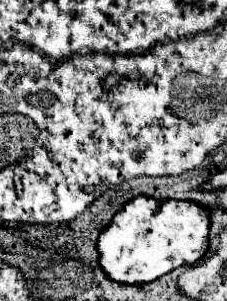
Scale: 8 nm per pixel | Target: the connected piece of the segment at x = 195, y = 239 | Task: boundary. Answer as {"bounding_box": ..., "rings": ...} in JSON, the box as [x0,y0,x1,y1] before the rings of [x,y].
{"bounding_box":[97,194,211,284],"rings":[[[141,194],[129,200],[99,234],[97,250],[101,254],[101,268],[115,282],[143,284],[175,268],[191,266],[209,250],[209,222],[211,210],[197,202],[157,200]]]}

